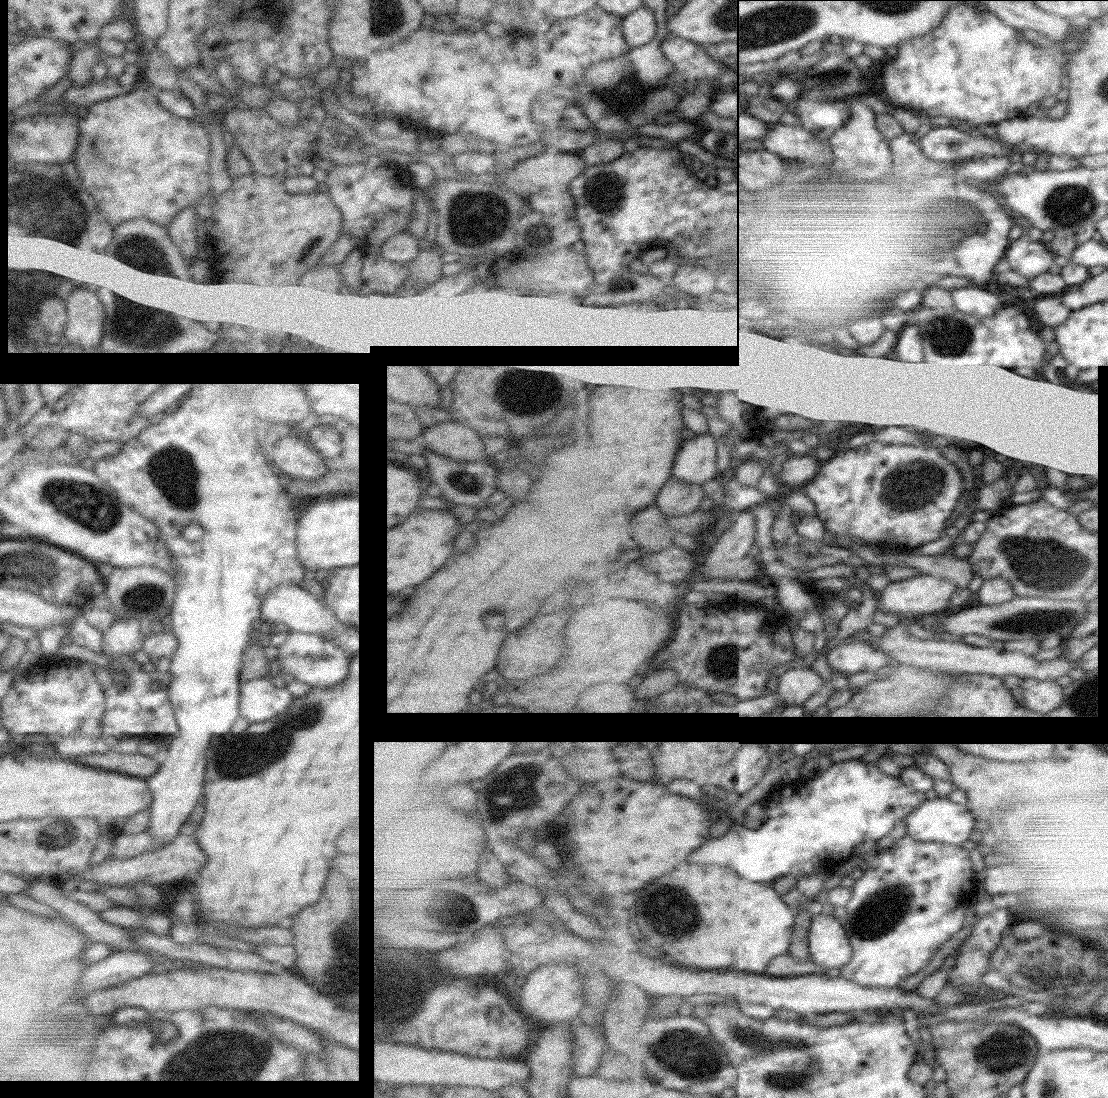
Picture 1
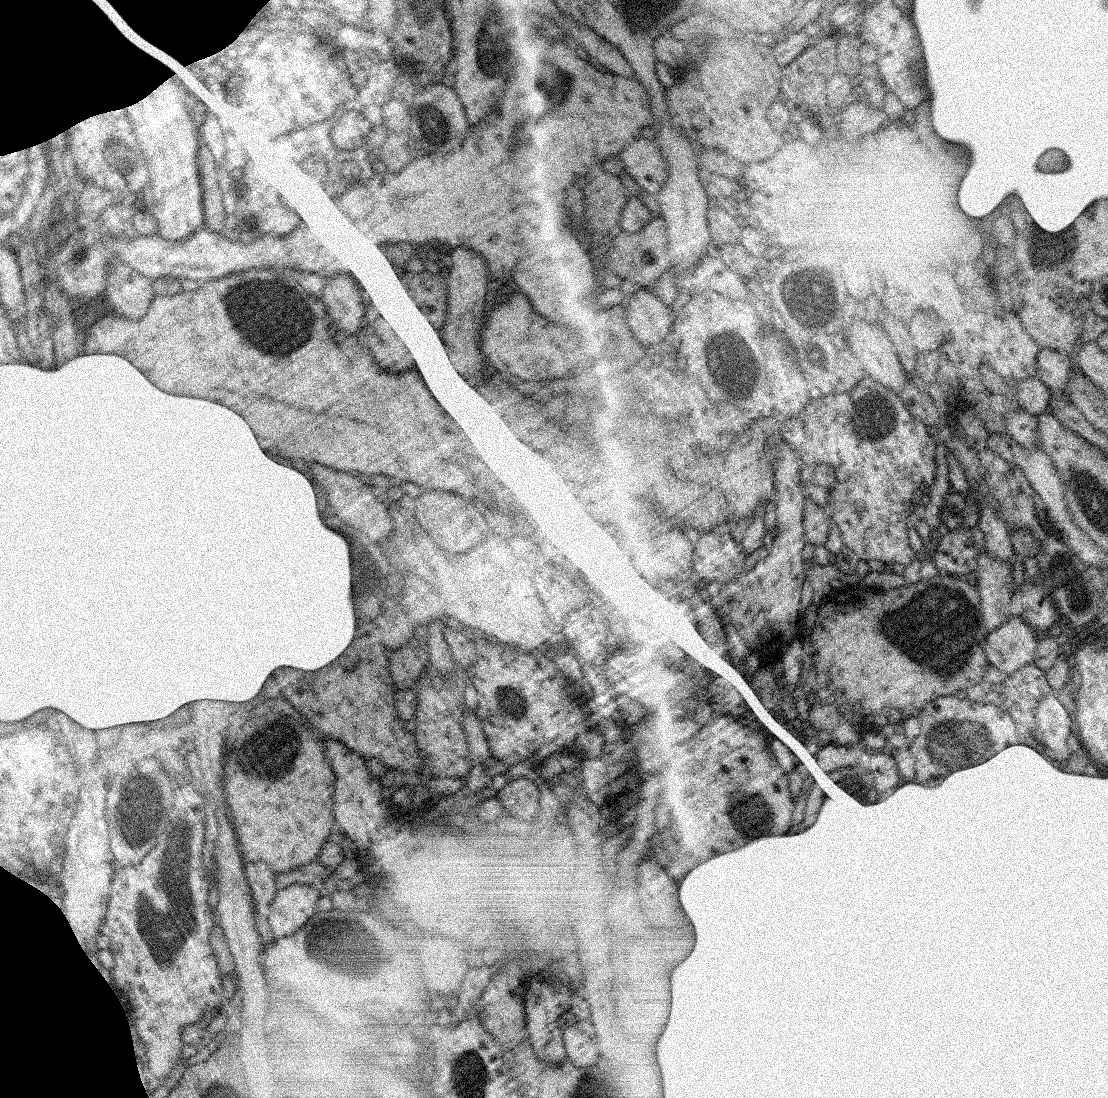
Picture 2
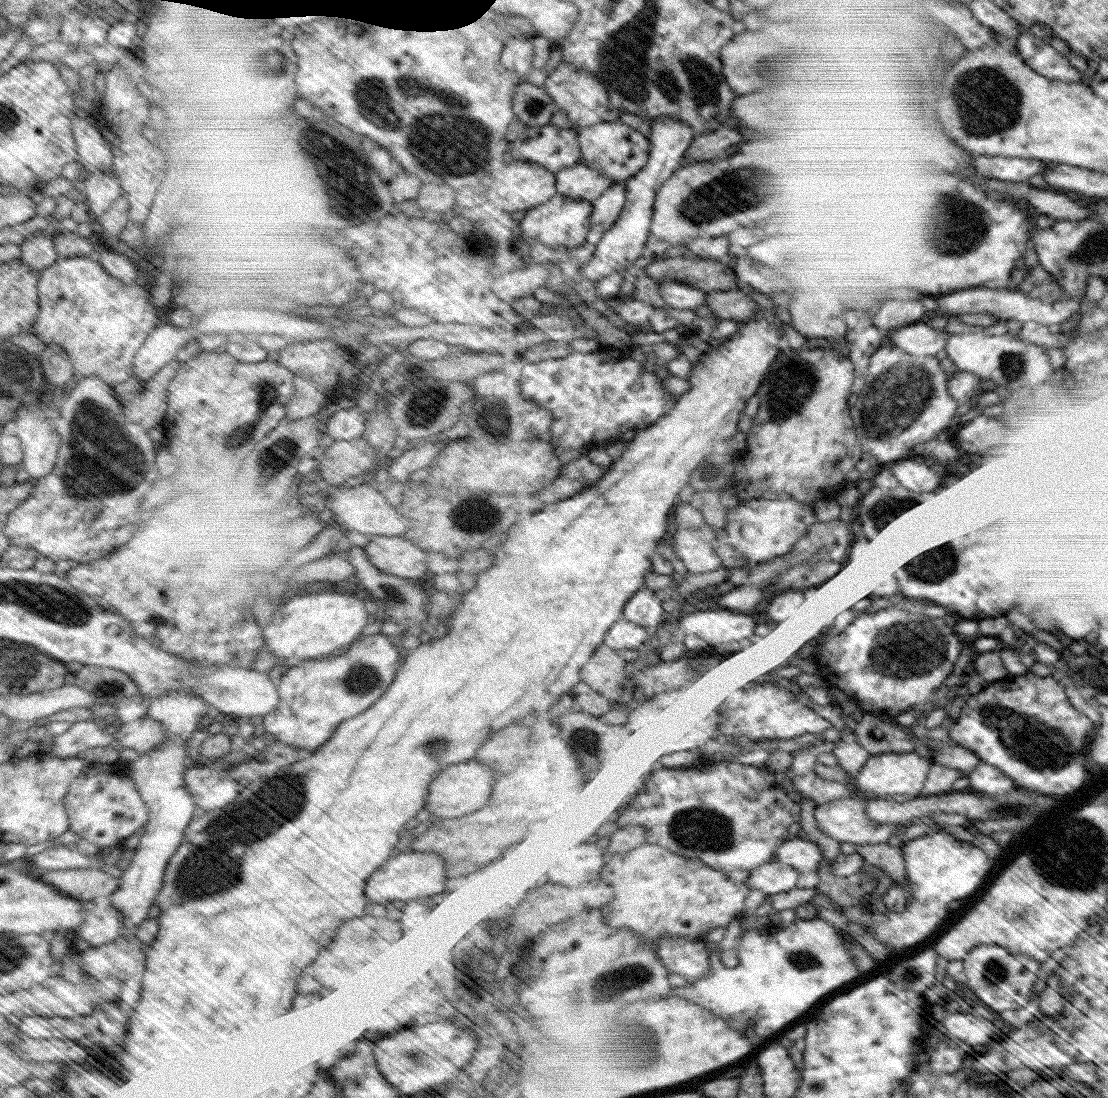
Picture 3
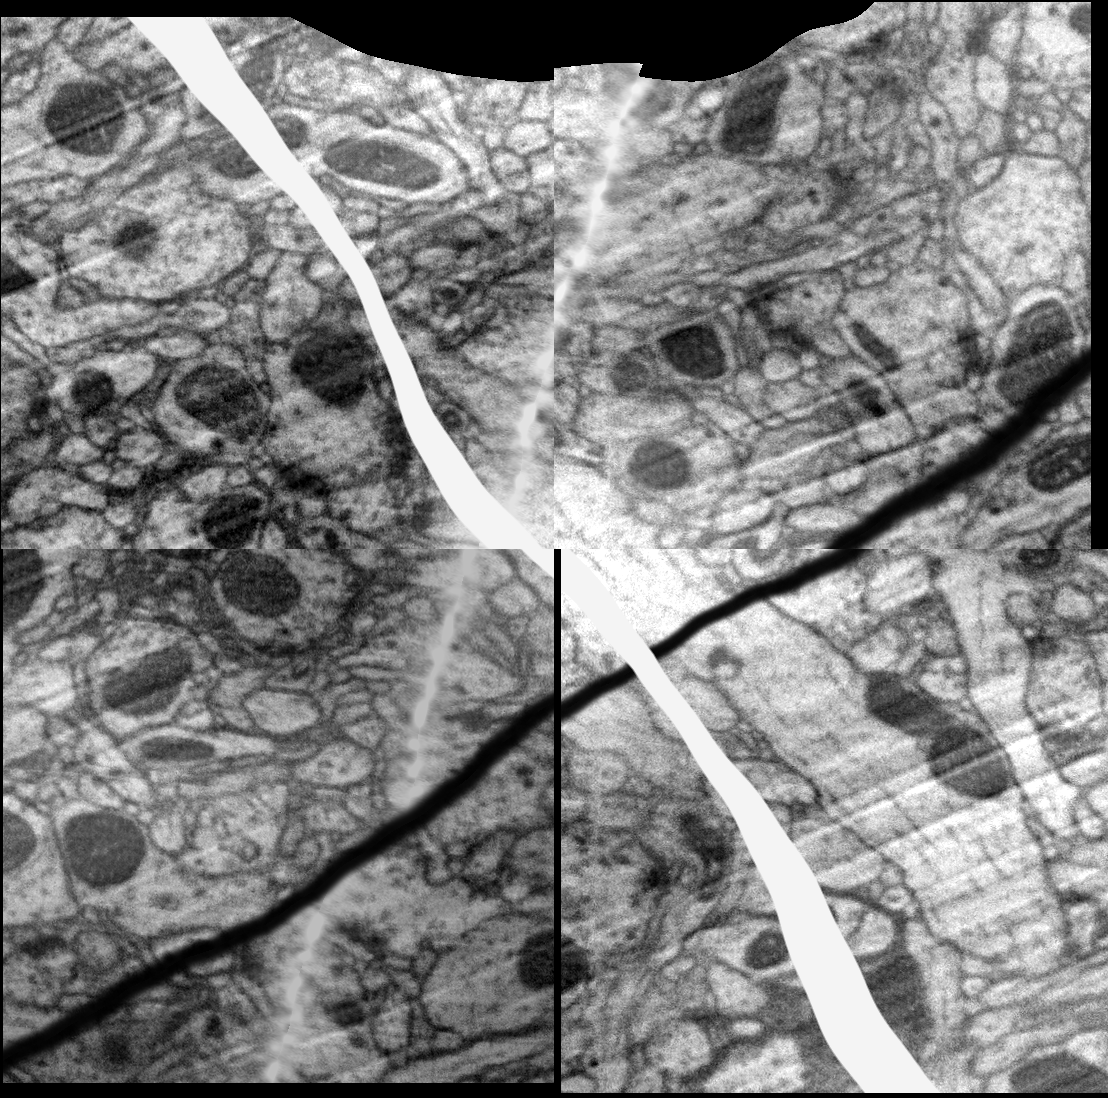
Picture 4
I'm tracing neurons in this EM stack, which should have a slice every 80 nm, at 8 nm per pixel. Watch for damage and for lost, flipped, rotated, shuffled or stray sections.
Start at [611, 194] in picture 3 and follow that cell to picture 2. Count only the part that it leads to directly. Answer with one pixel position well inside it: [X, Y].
[1034, 399]

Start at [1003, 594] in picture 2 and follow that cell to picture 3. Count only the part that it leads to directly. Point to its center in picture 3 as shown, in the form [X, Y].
[727, 305]

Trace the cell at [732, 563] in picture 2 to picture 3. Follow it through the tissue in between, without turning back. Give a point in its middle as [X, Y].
[648, 611]

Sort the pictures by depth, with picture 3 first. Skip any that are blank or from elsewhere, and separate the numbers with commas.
3, 4, 1, 2

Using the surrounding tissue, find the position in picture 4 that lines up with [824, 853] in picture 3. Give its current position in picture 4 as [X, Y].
[374, 794]

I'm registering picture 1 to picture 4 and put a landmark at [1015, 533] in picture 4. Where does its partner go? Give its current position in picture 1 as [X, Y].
[140, 569]

